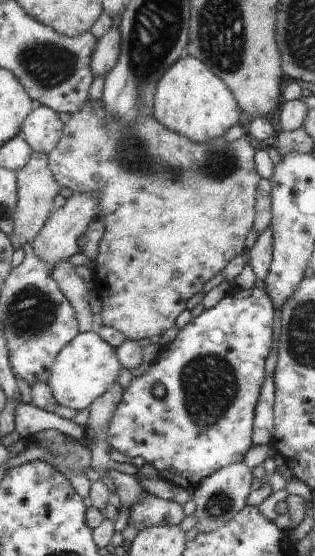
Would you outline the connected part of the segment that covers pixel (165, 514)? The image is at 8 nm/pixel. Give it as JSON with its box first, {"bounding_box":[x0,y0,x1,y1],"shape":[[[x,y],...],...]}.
{"bounding_box":[129,494,186,532],"shape":[[[146,494],[144,500],[140,500],[130,508],[129,523],[138,532],[152,526],[164,526],[164,524],[179,526],[184,520],[186,520],[186,514],[182,505],[158,498],[154,494]]]}

